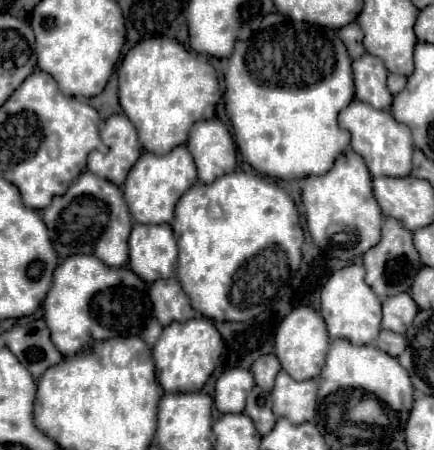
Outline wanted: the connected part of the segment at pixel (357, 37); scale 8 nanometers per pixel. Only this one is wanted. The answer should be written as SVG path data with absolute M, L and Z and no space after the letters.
M350 23L350 25L342 27L338 31L338 37L344 41L344 45L346 45L352 59L358 59L360 55L364 55L364 51L366 51L364 45L362 45L364 35L362 35L362 31L360 31L360 27L356 23Z

